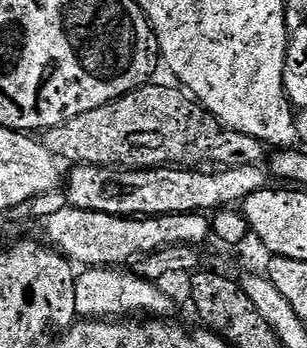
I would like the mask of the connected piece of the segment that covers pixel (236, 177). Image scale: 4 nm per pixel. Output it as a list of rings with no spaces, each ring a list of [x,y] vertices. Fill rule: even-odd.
[[[74,165],[69,168],[70,176],[65,176],[65,202],[76,209],[121,215],[123,217],[149,217],[152,215],[192,215],[195,213],[214,213],[219,209],[230,209],[241,204],[252,193],[267,190],[267,172],[257,167],[227,167],[215,170],[215,175],[205,175],[202,169],[183,169],[181,167],[139,167],[119,169],[117,167],[97,167],[96,165]]]

